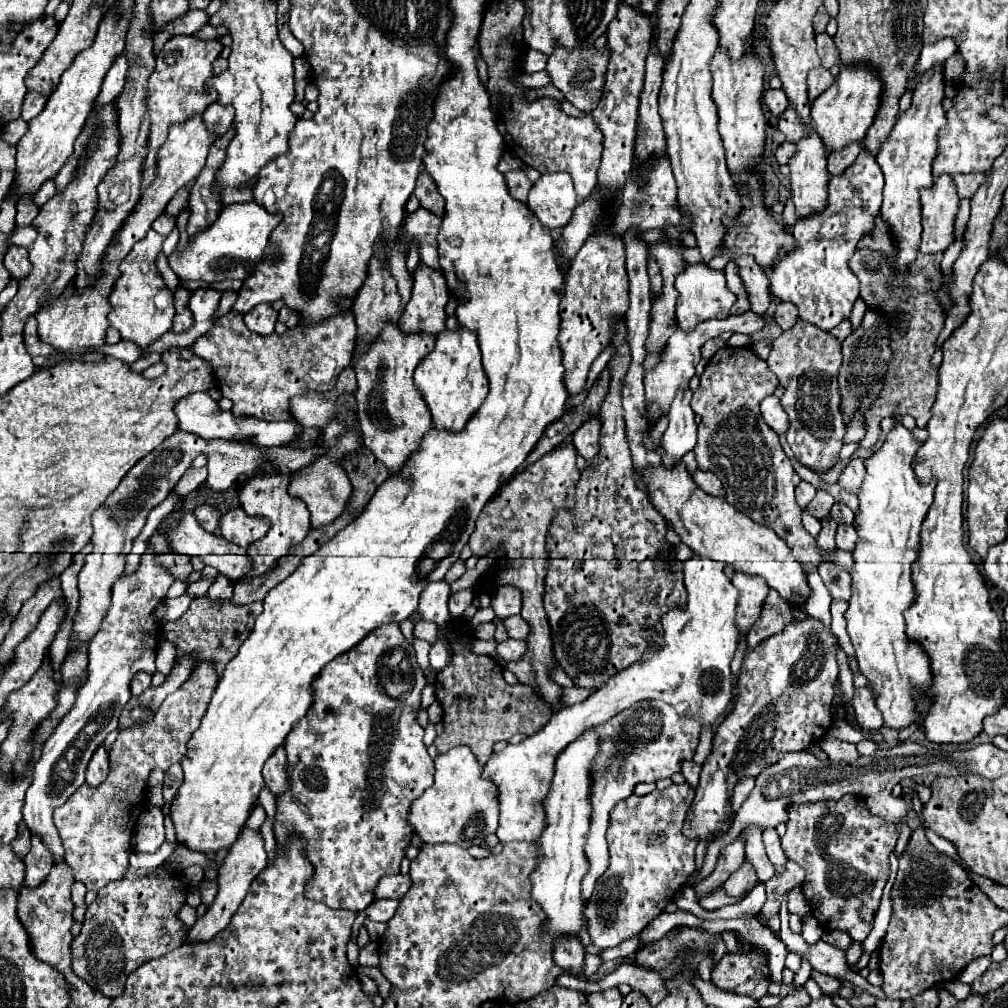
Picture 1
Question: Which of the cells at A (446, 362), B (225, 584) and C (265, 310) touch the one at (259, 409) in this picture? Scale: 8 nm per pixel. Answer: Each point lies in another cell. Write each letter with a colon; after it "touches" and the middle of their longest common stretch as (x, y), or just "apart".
A: apart
B: apart
C: touches (253, 331)

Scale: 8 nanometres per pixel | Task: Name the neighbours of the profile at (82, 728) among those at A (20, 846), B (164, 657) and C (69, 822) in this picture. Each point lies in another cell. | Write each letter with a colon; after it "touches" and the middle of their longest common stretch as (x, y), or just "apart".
A: touches (27, 825)
B: touches (156, 656)
C: touches (55, 825)

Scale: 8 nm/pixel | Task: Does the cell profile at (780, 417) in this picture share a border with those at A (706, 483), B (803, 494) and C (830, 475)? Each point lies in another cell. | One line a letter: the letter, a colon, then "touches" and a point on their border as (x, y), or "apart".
A: apart
B: apart
C: apart

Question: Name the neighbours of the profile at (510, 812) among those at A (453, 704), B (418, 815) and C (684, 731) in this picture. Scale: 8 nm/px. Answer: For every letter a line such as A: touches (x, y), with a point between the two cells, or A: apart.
A: touches (541, 728)
B: touches (497, 797)
C: touches (634, 704)

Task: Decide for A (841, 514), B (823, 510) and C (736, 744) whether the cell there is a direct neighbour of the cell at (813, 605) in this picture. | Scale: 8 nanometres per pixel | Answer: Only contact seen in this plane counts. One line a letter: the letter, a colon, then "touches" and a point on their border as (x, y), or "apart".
A: apart
B: apart
C: touches (820, 622)

